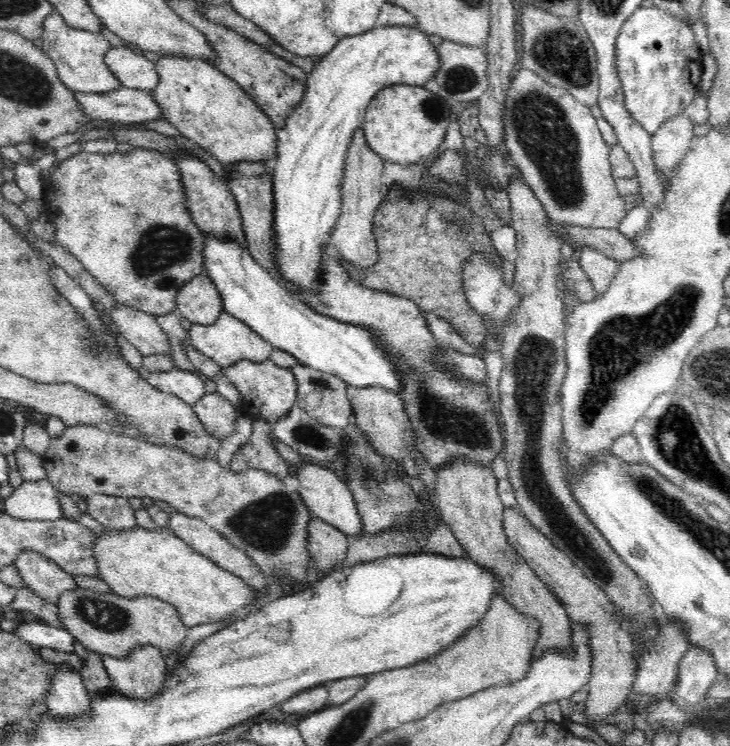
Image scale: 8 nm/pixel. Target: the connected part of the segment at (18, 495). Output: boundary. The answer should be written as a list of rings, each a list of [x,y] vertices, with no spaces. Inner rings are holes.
[[[48,479],[38,482],[24,480],[14,492],[4,498],[5,512],[22,520],[54,521],[64,518],[60,491]]]

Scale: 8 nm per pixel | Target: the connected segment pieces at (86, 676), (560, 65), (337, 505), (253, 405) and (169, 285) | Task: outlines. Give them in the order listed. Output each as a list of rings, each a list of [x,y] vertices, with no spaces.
[[[74,638],[73,651],[80,657],[83,664],[80,674],[89,694],[102,698],[110,696],[113,692],[113,682],[103,666],[103,656],[93,652],[93,650],[88,650],[76,638]]]
[[[521,4],[523,68],[533,70],[552,86],[568,91],[578,102],[592,107],[599,99],[597,54],[586,29],[576,18],[562,18],[531,4]]]
[[[306,459],[306,462],[297,470],[296,475],[300,482],[298,493],[302,497],[302,502],[308,506],[313,516],[327,522],[343,532],[347,537],[360,536],[362,532],[362,517],[358,513],[356,501],[348,485],[342,478],[338,477],[333,470],[322,466],[319,462],[313,462]]]
[[[271,358],[264,362],[242,360],[223,369],[241,396],[242,411],[253,420],[260,419],[275,423],[290,412],[297,396],[296,377],[290,368],[278,366]]]
[[[135,148],[131,153],[96,154],[81,151],[64,161],[60,161],[57,169],[50,174],[45,186],[45,198],[48,208],[46,214],[49,222],[55,226],[55,240],[59,246],[72,254],[88,272],[106,287],[116,302],[142,310],[150,315],[163,315],[176,309],[176,295],[185,282],[195,276],[204,274],[204,233],[193,223],[186,206],[186,189],[182,185],[182,175],[176,163],[167,155],[151,149]]]

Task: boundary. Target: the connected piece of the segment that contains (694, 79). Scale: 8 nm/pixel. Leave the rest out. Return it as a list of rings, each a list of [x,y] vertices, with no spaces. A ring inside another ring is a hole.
[[[645,4],[638,7],[627,18],[616,39],[616,68],[625,94],[626,109],[632,119],[646,129],[650,137],[658,132],[666,122],[682,115],[690,102],[700,92],[702,78],[702,53],[696,42],[696,36],[690,25],[683,23],[678,17],[672,16],[657,6]]]

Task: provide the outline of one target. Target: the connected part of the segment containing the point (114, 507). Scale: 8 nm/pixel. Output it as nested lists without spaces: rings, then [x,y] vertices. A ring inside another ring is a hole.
[[[92,494],[86,497],[88,514],[112,530],[132,530],[136,524],[134,508],[126,497]]]

